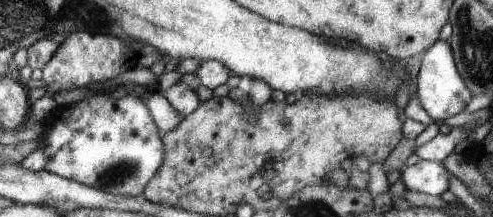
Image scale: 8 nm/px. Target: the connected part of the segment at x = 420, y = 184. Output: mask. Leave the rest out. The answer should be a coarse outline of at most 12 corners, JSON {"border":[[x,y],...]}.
{"border":[[420,160],[403,168],[407,190],[441,195],[451,175],[442,162]]}

